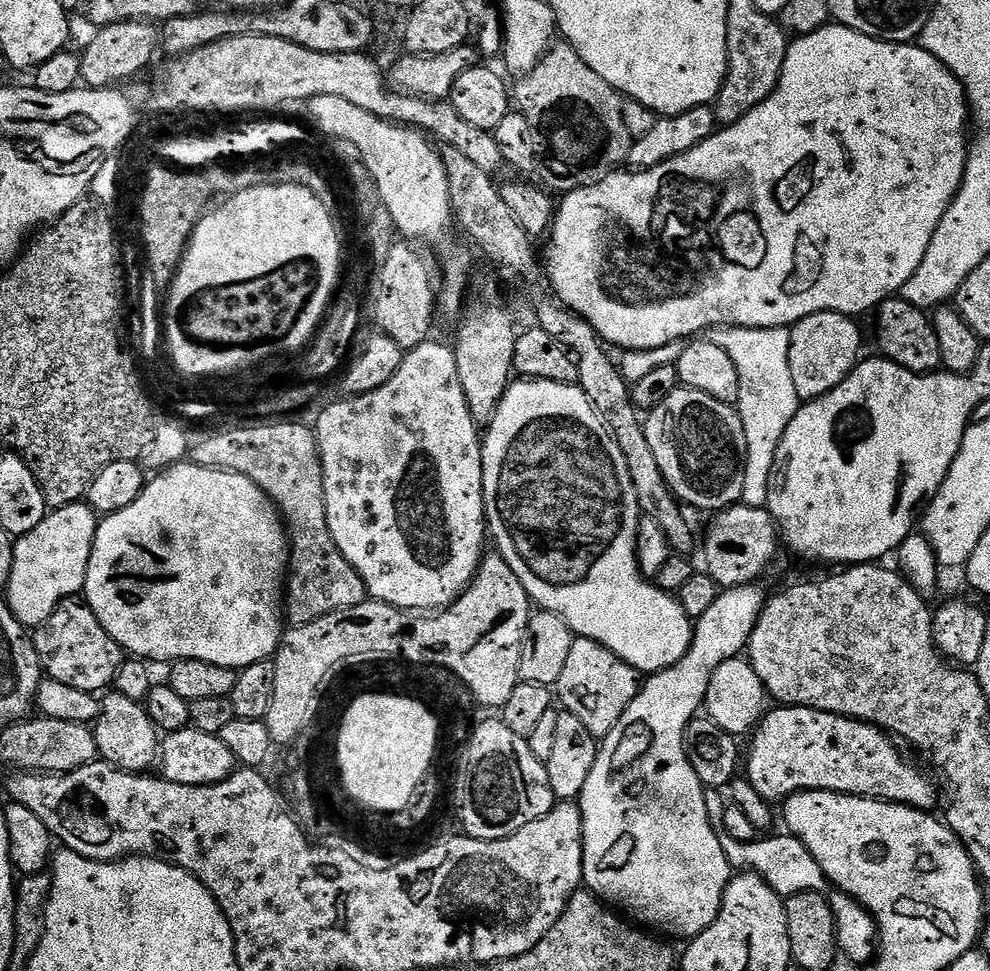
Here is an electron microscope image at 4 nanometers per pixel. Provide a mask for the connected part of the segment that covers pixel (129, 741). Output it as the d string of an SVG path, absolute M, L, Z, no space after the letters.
M115 690L109 691L100 700L100 717L94 722L94 731L96 750L103 763L137 774L147 773L151 769L148 767L157 763L162 736L141 701L126 698L126 694Z

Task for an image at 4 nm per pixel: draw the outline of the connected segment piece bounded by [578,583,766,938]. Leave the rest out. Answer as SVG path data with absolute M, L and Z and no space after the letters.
M759 583L747 584L746 586L738 586L737 588L723 589L717 595L714 606L710 606L710 610L706 610L706 614L702 614L702 618L695 621L692 630L692 644L689 646L686 655L674 667L649 675L641 683L640 693L634 698L634 702L630 702L626 714L622 714L618 726L614 726L614 730L610 730L610 734L603 737L602 743L599 745L596 753L594 770L590 770L590 778L586 778L586 786L582 790L580 797L578 797L582 822L584 823L583 887L587 891L599 896L601 900L607 902L609 905L615 906L621 913L629 912L629 914L624 914L631 917L633 921L641 920L641 922L636 922L639 922L641 925L649 924L649 926L644 925L649 929L657 928L657 930L652 929L657 933L665 932L665 934L660 933L665 937L685 936L685 938L691 938L706 931L718 918L720 907L724 901L724 891L726 890L728 881L734 875L732 863L726 858L722 847L719 846L718 835L714 834L714 829L710 826L710 818L706 814L705 799L703 798L705 786L698 778L698 774L694 774L694 766L690 766L690 762L686 758L684 731L687 730L688 724L699 713L696 711L701 711L704 703L704 695L710 686L710 678L714 674L714 670L718 670L718 666L722 666L722 662L730 662L731 660L737 659L747 649L750 634L754 630L754 626L760 617L760 612L764 609L766 603L766 595L764 596L764 592L760 587L761 585Z

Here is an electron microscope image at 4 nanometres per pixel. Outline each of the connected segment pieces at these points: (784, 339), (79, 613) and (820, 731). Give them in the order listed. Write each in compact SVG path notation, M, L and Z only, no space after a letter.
M713 328L706 339L714 346L722 346L738 370L740 399L738 411L746 434L746 482L742 482L742 503L763 508L768 502L770 474L774 470L774 458L782 442L786 426L794 418L798 407L795 395L780 396L780 376L787 373L790 354L788 328Z
M83 598L62 601L54 614L50 614L50 618L35 629L34 643L47 679L66 682L66 686L74 686L74 690L86 690L93 694L103 693L109 686L115 685L118 670L126 659L120 643L110 638L88 601Z
M776 706L761 719L751 733L752 745L746 748L746 778L769 802L783 802L796 792L837 792L843 796L865 796L867 800L887 800L907 804L910 808L932 810L936 788L915 768L896 753L889 733L865 720L851 720L816 708Z

